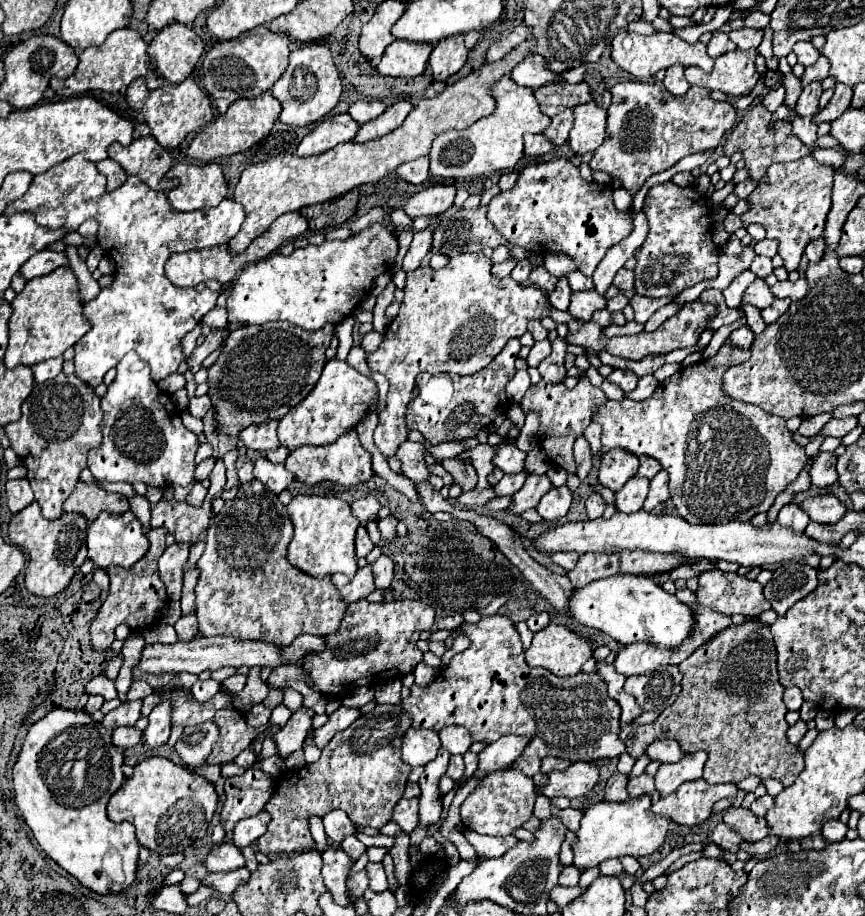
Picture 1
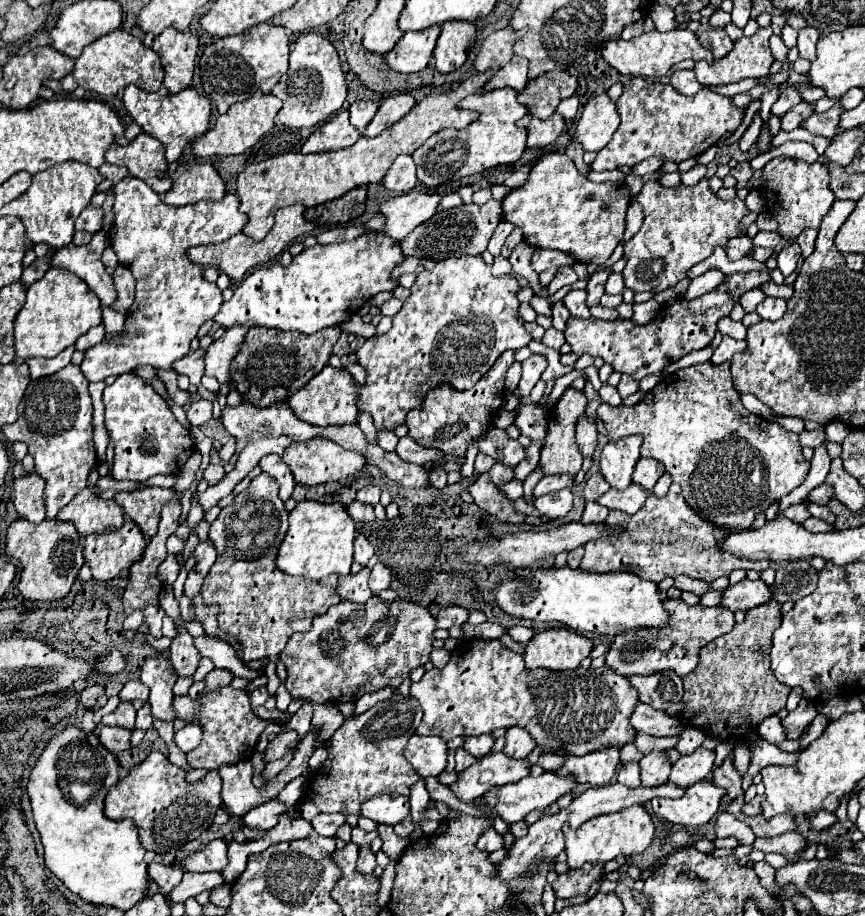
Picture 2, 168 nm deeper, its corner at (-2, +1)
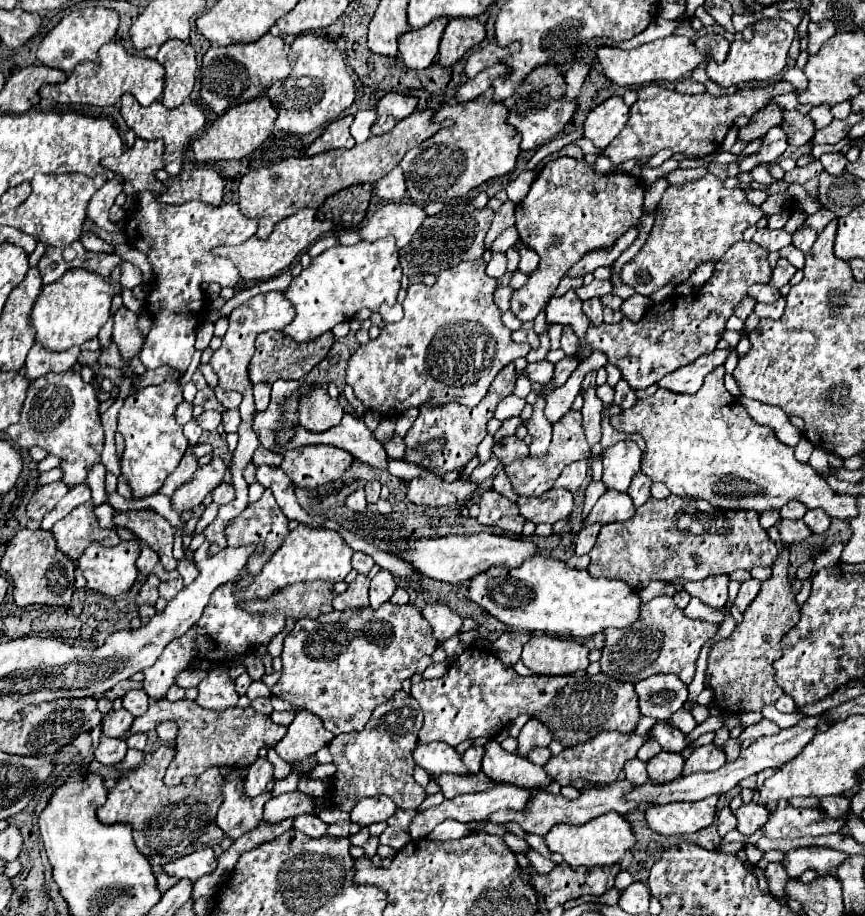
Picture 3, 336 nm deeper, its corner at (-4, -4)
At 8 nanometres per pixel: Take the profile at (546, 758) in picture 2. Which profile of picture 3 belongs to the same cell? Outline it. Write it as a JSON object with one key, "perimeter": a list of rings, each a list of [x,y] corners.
{"perimeter":[[[536,747],[536,749],[532,749],[528,755],[526,755],[526,759],[530,759],[530,761],[534,761],[536,765],[546,765],[548,763],[548,759],[550,759],[550,749],[548,747]]]}

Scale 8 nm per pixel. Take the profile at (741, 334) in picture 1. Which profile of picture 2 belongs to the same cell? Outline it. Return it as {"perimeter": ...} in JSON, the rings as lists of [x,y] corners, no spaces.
{"perimeter":[[[722,336],[722,342],[720,342],[720,346],[714,350],[714,354],[712,354],[712,362],[714,364],[722,364],[722,362],[726,362],[726,360],[730,360],[736,352],[744,352],[746,350],[746,340],[734,340],[734,338],[730,338],[730,336]]]}

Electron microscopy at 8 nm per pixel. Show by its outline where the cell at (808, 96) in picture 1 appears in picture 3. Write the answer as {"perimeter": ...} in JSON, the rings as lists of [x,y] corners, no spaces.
{"perimeter":[[[774,127],[764,137],[764,143],[760,145],[760,149],[740,163],[740,169],[752,171],[758,165],[770,165],[786,151],[786,147],[788,147],[788,141],[784,141],[784,131],[780,127]]]}

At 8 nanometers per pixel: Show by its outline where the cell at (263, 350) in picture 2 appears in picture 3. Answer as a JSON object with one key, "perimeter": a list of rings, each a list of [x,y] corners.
{"perimeter":[[[282,331],[260,333],[260,337],[256,337],[256,353],[248,367],[250,381],[252,383],[272,383],[278,377],[302,379],[314,365],[318,365],[328,355],[332,343],[334,343],[334,335],[330,331],[324,333],[320,339],[308,341],[308,343],[296,343],[296,341],[292,341],[292,337],[284,335]]]}

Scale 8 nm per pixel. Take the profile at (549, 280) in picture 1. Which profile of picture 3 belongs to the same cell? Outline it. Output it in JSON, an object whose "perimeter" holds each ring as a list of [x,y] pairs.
{"perimeter":[[[564,277],[564,279],[560,281],[560,285],[558,285],[558,289],[556,289],[554,295],[564,295],[566,291],[578,289],[580,285],[582,285],[582,279],[580,279],[580,277]]]}

